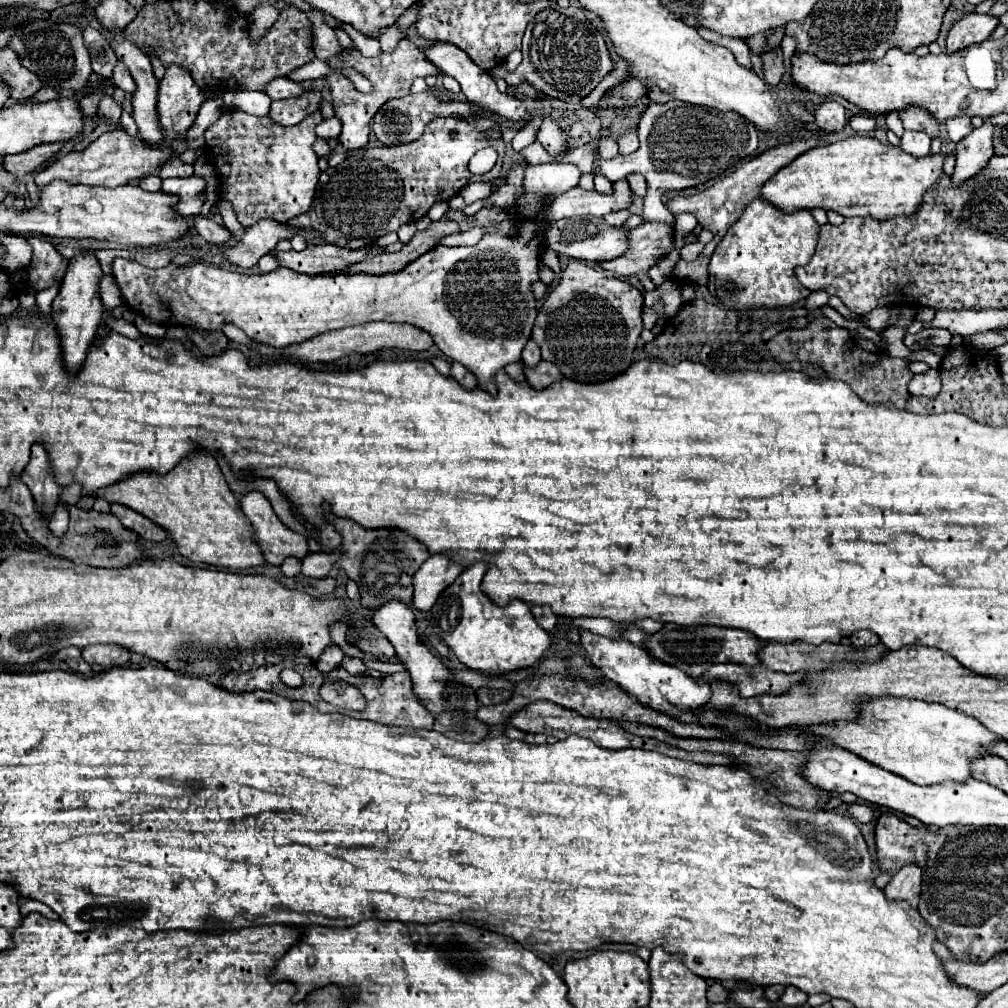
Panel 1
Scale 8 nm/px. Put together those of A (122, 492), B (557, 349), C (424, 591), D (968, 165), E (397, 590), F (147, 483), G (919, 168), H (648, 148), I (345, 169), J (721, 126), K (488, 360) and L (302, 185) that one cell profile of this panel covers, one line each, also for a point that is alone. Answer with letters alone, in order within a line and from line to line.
A F
B
C
D
E
G
H J
I
K
L

